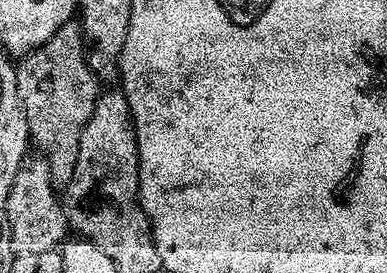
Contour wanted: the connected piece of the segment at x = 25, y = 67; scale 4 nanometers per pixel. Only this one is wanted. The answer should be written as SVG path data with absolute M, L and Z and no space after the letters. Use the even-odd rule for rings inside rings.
M70 22L59 26L47 42L20 57L17 69L17 93L27 118L30 141L51 170L53 186L64 190L75 162L79 158L79 138L83 126L95 110L99 95L98 77L90 70L87 59L87 41L80 23Z

